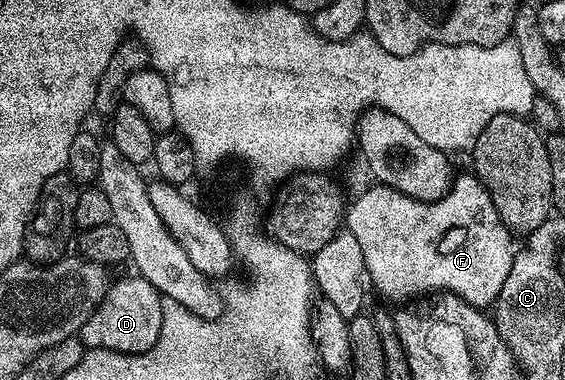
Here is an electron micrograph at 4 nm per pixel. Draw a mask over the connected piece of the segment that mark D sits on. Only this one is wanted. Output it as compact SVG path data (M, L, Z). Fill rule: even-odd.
M137 275L107 288L104 299L82 325L80 340L87 350L111 349L117 353L146 353L156 343L162 326L163 294Z

